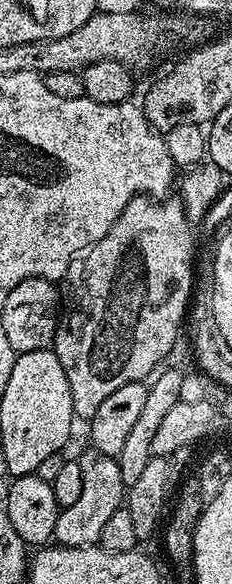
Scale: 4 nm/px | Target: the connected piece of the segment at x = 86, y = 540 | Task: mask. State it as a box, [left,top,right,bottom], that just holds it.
[53,450,127,548]

